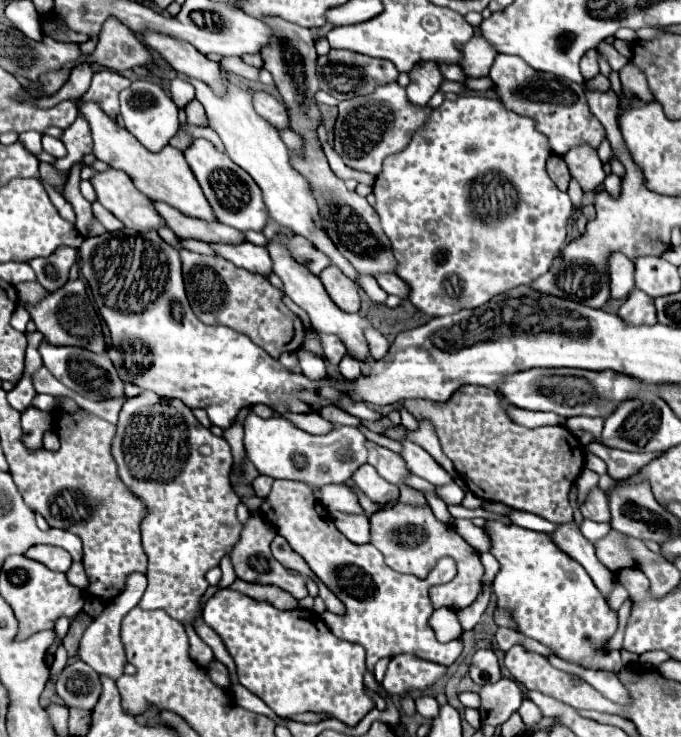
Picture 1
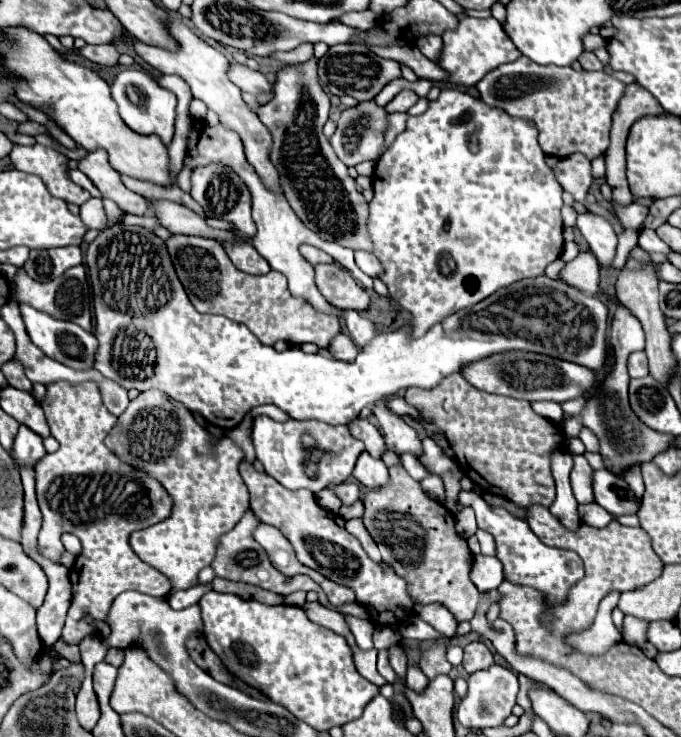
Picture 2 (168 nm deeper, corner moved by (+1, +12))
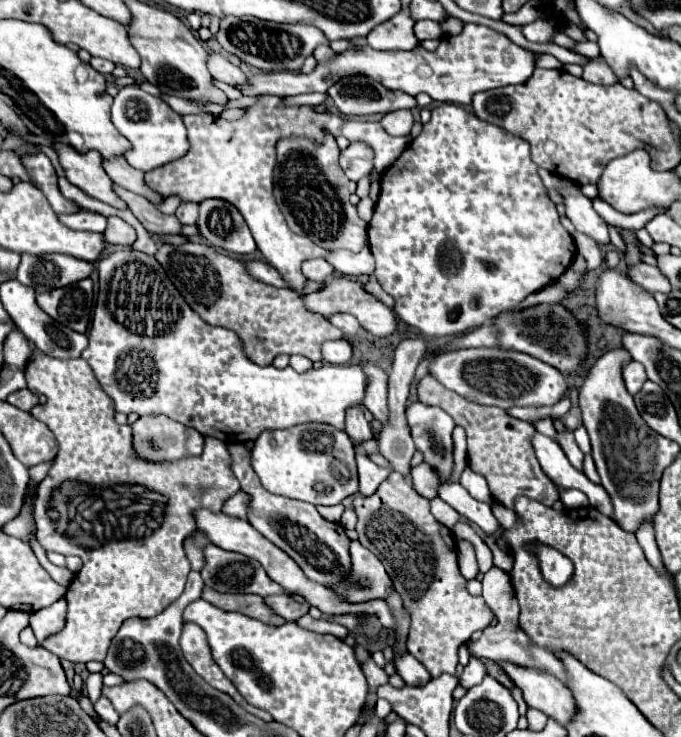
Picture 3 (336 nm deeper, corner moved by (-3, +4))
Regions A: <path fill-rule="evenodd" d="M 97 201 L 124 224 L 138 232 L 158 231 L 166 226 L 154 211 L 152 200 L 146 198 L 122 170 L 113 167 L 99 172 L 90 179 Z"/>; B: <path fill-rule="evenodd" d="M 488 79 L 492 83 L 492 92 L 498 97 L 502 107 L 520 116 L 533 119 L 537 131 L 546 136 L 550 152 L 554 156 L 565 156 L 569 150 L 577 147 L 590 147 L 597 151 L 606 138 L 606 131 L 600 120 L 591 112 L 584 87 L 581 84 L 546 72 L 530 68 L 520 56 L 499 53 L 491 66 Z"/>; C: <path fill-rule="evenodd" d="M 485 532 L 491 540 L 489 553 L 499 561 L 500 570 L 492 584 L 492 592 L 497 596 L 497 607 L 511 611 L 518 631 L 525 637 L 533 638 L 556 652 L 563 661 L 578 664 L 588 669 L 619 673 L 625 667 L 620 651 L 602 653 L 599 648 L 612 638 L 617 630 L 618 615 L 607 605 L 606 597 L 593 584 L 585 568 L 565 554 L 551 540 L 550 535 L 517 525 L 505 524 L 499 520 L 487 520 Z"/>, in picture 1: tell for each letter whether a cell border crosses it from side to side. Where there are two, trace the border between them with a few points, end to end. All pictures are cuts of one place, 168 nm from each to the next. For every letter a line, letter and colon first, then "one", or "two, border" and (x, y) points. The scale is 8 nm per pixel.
A: one
B: one
C: one

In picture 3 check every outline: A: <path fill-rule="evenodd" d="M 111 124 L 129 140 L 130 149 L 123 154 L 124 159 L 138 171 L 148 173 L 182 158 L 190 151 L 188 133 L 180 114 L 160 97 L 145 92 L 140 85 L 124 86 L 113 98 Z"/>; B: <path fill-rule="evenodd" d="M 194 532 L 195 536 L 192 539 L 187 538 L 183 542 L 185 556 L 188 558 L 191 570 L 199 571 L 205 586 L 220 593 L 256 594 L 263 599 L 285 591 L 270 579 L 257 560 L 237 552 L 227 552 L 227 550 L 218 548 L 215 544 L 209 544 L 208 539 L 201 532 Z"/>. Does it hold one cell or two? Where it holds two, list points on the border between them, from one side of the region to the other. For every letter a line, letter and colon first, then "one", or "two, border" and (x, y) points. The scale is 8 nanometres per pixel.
A: one
B: two, border (208, 543), (202, 548), (204, 563), (198, 570)

